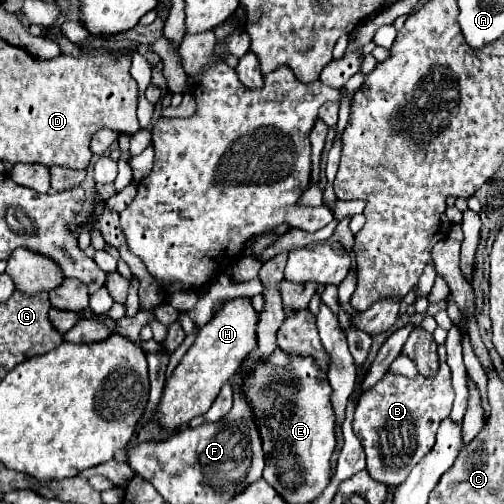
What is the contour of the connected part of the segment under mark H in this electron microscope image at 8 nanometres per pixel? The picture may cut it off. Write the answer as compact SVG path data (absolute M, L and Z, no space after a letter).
M237 297L223 303L223 309L205 323L195 337L195 343L183 355L173 375L167 379L157 419L165 427L181 427L193 417L203 415L219 395L221 387L231 381L243 361L255 351L255 329L259 323L259 311L253 309L249 297Z

